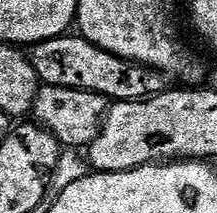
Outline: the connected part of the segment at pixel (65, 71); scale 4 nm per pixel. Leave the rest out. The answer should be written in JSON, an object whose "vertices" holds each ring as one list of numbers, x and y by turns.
{"vertices":[[79,33,58,35,55,39,36,43,30,48,29,58,31,64,35,66,42,86,96,91,98,95,103,95,109,101,148,99,168,90,169,87,169,83,163,80,166,79,164,72,117,57,93,45]]}

